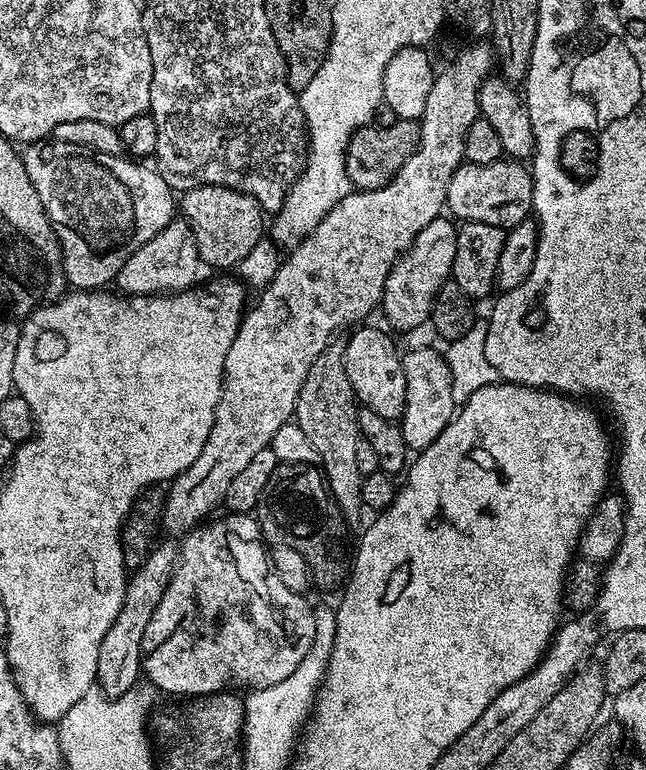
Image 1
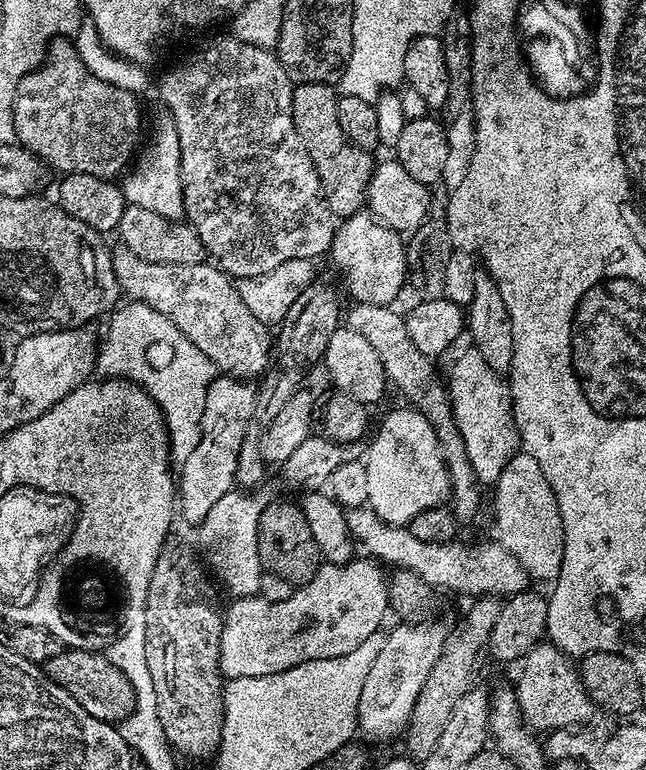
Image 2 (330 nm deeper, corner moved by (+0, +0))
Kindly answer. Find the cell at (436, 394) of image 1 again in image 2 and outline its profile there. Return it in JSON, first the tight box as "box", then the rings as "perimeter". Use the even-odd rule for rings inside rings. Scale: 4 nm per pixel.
{"box":[364,406,452,526],"perimeter":[[[411,406],[396,408],[393,412],[388,412],[384,416],[384,421],[380,424],[380,429],[371,437],[372,445],[368,448],[368,456],[364,460],[366,466],[366,486],[370,489],[370,498],[367,507],[382,518],[382,522],[406,526],[422,510],[439,508],[449,499],[452,483],[448,477],[448,468],[444,465],[444,456],[440,452],[440,443],[430,426],[430,422]]]}

